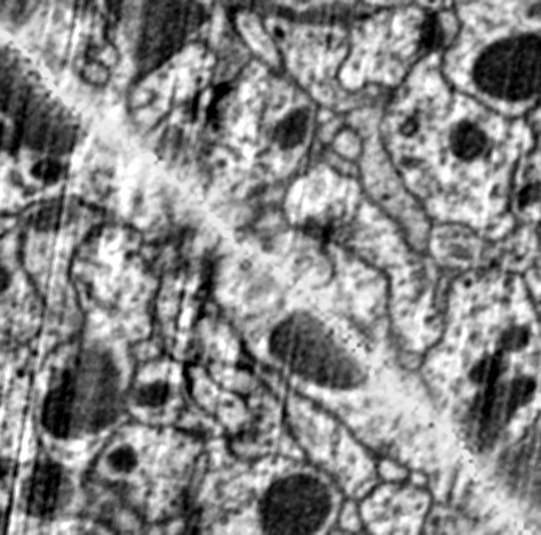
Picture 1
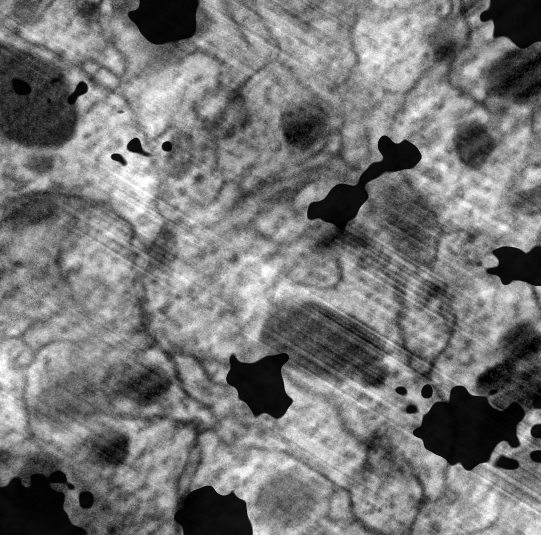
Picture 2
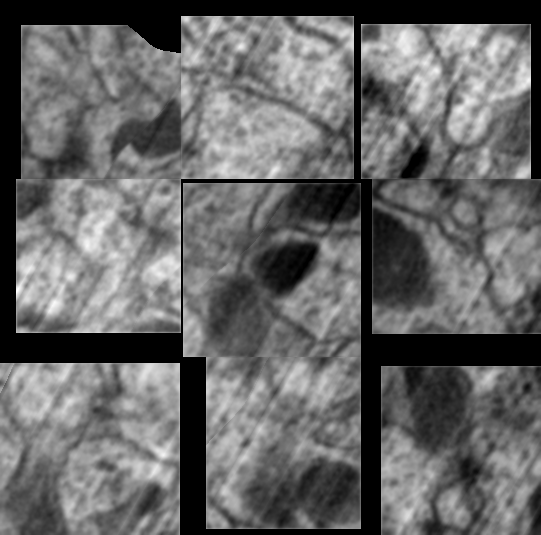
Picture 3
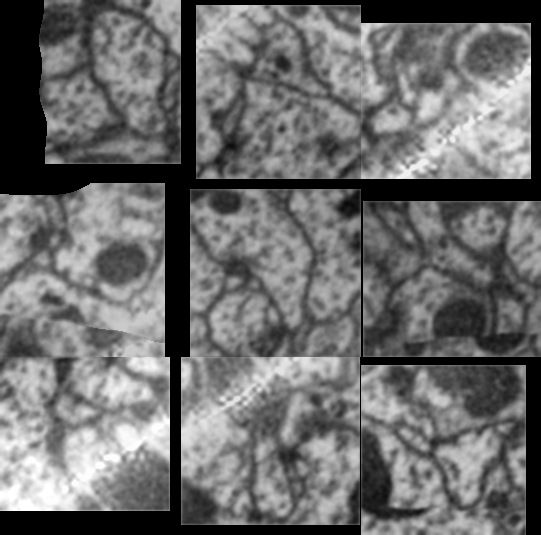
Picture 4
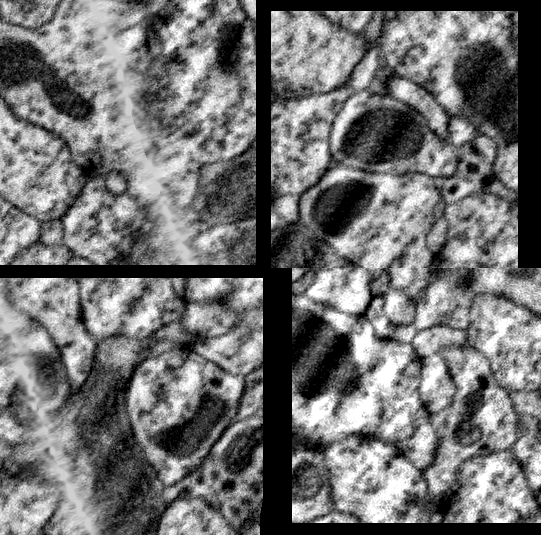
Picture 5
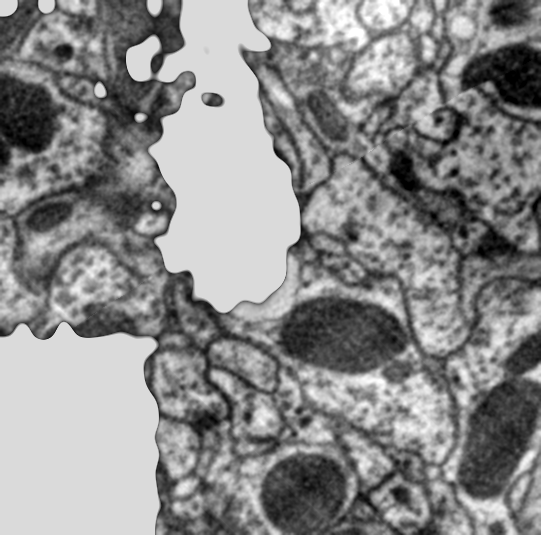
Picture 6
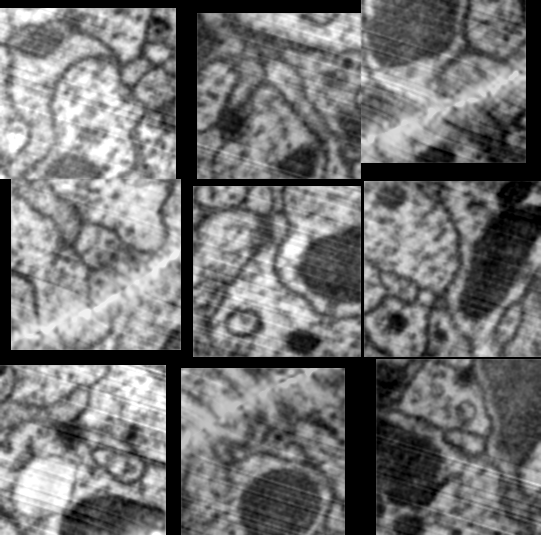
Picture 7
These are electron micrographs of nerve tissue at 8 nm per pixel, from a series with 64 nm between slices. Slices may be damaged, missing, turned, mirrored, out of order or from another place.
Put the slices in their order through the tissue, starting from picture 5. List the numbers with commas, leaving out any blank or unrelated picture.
5, 3, 4, 2, 1, 7, 6

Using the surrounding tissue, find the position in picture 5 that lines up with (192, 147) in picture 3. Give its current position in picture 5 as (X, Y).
(442, 254)

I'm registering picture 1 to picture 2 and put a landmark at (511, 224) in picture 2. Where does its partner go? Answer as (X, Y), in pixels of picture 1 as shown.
(503, 216)

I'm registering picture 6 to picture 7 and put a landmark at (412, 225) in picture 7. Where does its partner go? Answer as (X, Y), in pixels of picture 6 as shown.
(416, 397)

